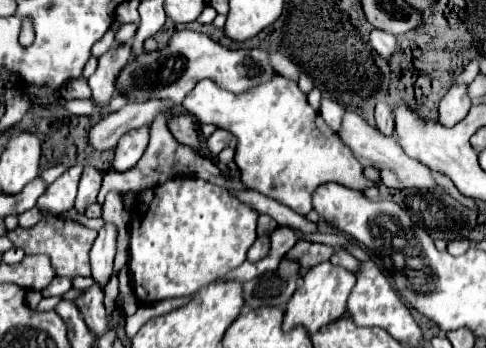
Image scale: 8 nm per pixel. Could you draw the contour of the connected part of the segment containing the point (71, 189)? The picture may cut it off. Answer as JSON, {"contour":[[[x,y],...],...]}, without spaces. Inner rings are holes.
{"contour":[[[73,166],[65,170],[37,200],[37,208],[49,214],[63,214],[73,208],[73,200],[77,194],[77,184],[84,167]]]}

